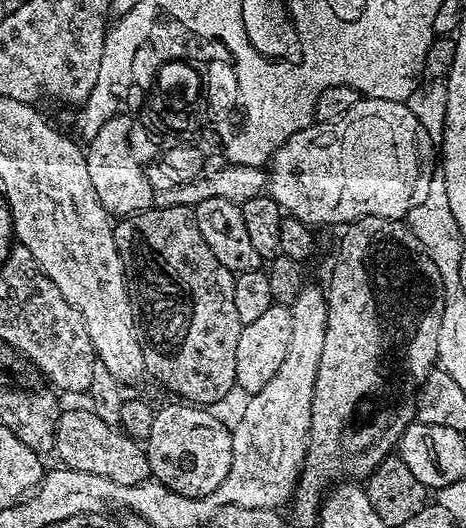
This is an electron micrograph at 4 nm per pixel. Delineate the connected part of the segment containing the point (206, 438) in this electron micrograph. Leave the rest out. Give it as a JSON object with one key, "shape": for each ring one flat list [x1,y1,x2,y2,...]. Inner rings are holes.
{"shape":[[174,403,157,410,152,419,152,433,144,442,146,458,150,464,153,480,159,481,166,489,185,497,207,497,214,493,228,475,232,467,232,429,218,417,213,417,211,410,193,403]]}

